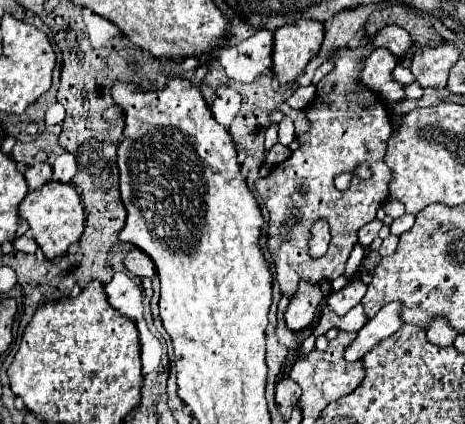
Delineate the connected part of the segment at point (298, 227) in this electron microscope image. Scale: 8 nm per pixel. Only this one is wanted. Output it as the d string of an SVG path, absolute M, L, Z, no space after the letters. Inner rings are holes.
M388 25L374 37L366 37L364 45L358 49L342 47L332 51L330 59L334 69L322 77L316 85L316 97L304 109L310 129L298 135L300 147L290 159L276 165L268 177L256 181L256 191L266 199L264 203L270 213L268 251L274 259L280 291L288 297L294 295L298 281L302 279L322 281L340 277L346 269L350 251L358 241L360 227L376 219L376 211L388 199L392 171L384 163L384 155L392 133L392 119L386 105L380 103L380 99L360 81L364 59L380 47L388 49L398 59L404 59L412 47L412 37L402 27ZM360 165L370 167L372 177L352 177L352 185L346 191L338 191L334 187L334 177L342 171L354 171ZM314 219L326 219L332 235L328 253L320 259L310 259L308 255L310 227Z

